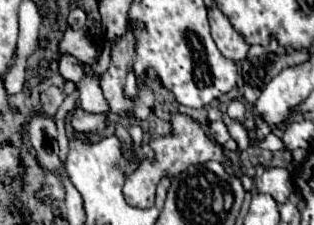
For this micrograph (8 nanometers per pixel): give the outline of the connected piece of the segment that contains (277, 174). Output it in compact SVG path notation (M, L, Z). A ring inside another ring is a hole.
M264 168L256 180L256 188L270 194L278 204L284 204L292 190L292 176L286 168Z

